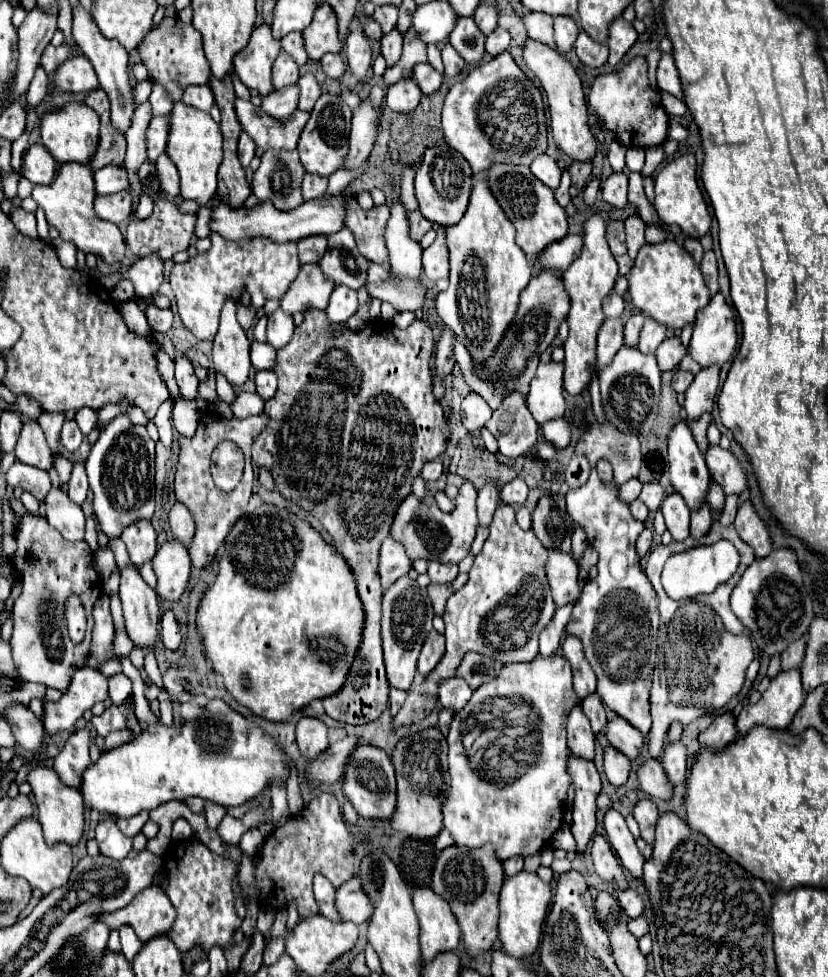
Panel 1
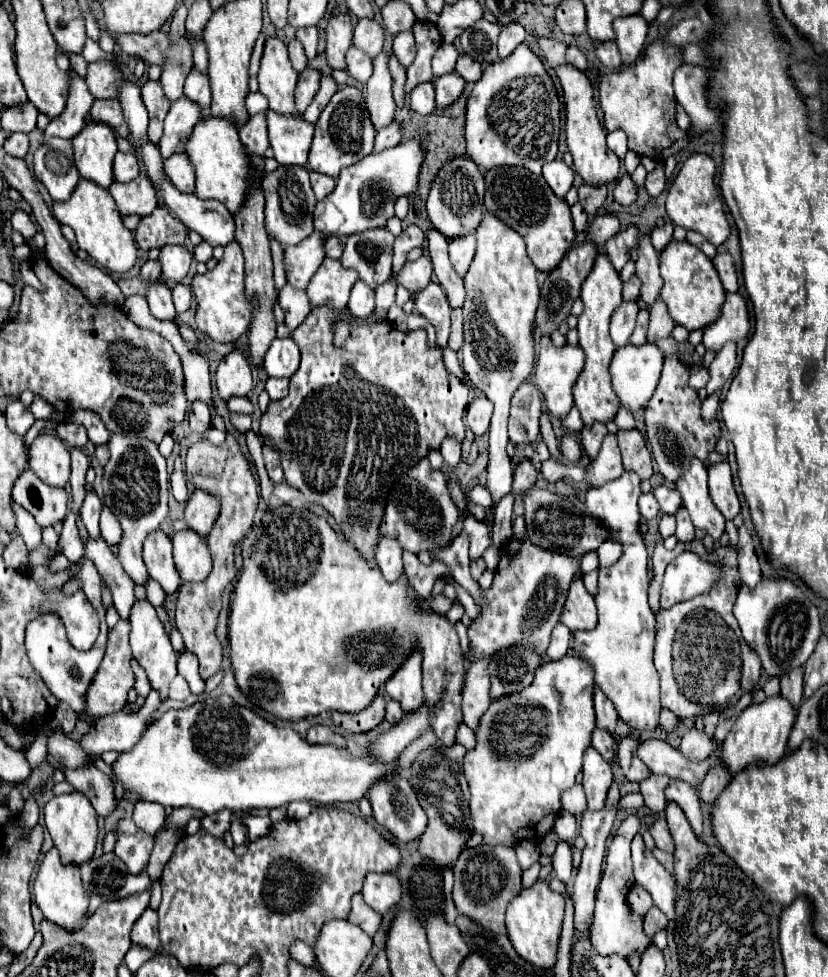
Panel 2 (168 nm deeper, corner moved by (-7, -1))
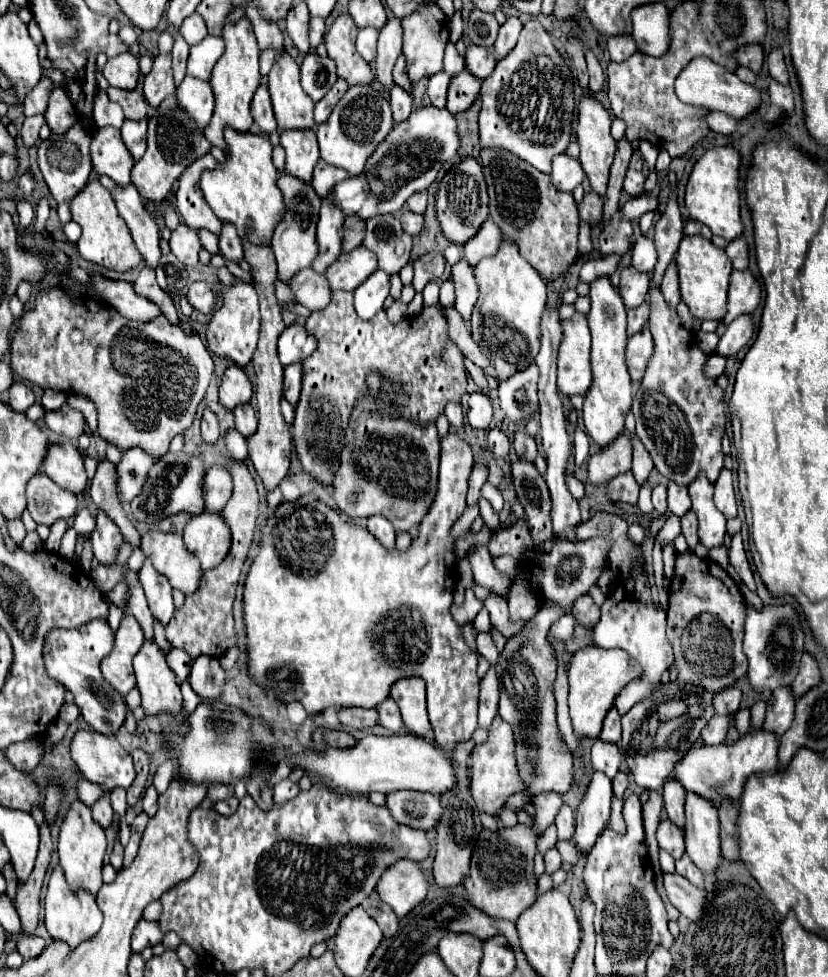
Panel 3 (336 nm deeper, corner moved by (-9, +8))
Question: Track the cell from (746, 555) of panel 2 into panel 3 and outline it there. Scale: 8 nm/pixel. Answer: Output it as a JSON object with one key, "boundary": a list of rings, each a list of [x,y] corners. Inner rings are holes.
{"boundary":[[[734,535],[732,537],[732,547],[730,547],[730,565],[736,569],[736,573],[742,577],[742,581],[746,583],[748,589],[756,589],[754,587],[754,575],[752,575],[752,569],[750,569],[750,563],[748,563],[748,557],[746,557],[746,551],[744,551],[744,543],[742,543],[742,535]]]}

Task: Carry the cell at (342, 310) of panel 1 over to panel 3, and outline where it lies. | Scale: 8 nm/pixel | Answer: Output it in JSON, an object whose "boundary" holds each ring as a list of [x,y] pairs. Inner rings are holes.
{"boundary":[[[374,271],[358,289],[354,289],[354,307],[362,319],[372,319],[382,307],[390,291],[390,277],[384,271]]]}

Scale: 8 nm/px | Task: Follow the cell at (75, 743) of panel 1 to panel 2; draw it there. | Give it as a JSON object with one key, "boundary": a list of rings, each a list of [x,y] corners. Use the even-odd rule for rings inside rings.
{"boundary":[[[84,766],[76,770],[66,770],[66,780],[74,786],[74,790],[78,790],[90,800],[98,816],[106,818],[116,808],[112,780],[98,768]]]}

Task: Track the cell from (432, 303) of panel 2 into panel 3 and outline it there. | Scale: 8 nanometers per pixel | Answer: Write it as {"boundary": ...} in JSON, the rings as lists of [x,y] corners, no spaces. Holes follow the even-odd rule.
{"boundary":[[[444,307],[444,315],[446,315],[446,323],[448,323],[448,337],[450,341],[464,353],[466,359],[470,359],[474,365],[478,367],[488,367],[490,361],[488,357],[478,349],[478,345],[474,343],[474,339],[470,337],[470,331],[466,327],[466,323],[462,321],[462,317],[458,315],[458,311],[454,307]]]}

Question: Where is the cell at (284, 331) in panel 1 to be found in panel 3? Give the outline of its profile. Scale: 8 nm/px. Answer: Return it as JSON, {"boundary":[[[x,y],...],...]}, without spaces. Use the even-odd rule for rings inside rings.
{"boundary":[[[302,269],[294,279],[290,279],[288,289],[292,291],[294,299],[308,307],[310,311],[318,311],[330,303],[330,287],[324,273],[314,273],[312,269]]]}

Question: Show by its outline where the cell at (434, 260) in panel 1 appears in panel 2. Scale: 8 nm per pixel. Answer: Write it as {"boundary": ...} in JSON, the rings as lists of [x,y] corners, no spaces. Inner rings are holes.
{"boundary":[[[474,232],[468,236],[462,236],[460,240],[450,240],[450,260],[460,276],[464,276],[470,268],[470,262],[476,252],[476,236]]]}

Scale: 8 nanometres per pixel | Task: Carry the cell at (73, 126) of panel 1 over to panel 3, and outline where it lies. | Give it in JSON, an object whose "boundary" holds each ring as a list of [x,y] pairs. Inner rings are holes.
{"boundary":[[[100,127],[92,131],[92,171],[96,175],[106,175],[120,185],[130,185],[130,169],[134,165],[122,137],[120,129]]]}

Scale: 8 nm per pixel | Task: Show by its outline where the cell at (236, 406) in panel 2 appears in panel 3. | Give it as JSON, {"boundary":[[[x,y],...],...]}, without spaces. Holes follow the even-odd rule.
{"boundary":[[[246,403],[242,407],[234,407],[234,419],[236,419],[236,429],[248,437],[256,431],[256,425],[258,425],[258,419],[256,419],[256,411],[252,407],[252,403]]]}

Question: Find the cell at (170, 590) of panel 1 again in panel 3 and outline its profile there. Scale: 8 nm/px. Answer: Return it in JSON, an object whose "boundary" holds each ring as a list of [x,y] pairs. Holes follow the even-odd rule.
{"boundary":[[[204,511],[184,527],[184,545],[194,555],[202,569],[214,569],[222,563],[230,549],[230,529],[218,513]]]}

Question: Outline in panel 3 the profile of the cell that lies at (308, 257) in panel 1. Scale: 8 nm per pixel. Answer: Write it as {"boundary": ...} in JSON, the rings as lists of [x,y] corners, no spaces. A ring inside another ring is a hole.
{"boundary":[[[346,217],[344,229],[342,229],[342,249],[344,251],[352,251],[360,247],[364,239],[364,227],[366,227],[366,221],[356,219],[356,217]]]}

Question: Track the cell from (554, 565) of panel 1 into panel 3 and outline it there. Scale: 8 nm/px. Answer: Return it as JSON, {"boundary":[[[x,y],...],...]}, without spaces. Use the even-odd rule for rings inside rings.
{"boundary":[[[580,595],[572,605],[574,619],[584,627],[594,627],[600,619],[600,607],[592,601],[590,595]]]}

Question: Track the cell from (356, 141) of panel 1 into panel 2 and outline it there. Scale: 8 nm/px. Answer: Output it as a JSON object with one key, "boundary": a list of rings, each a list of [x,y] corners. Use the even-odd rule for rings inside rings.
{"boundary":[[[380,52],[374,58],[374,74],[366,84],[366,106],[376,124],[376,130],[390,124],[394,118],[396,104],[392,100],[392,76],[388,70],[390,52]]]}

